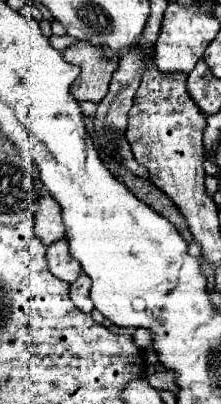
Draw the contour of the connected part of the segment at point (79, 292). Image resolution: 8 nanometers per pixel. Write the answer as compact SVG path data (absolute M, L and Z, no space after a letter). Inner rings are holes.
M80 274L80 278L70 286L70 298L82 312L90 314L94 310L94 304L90 300L90 278L86 274Z

